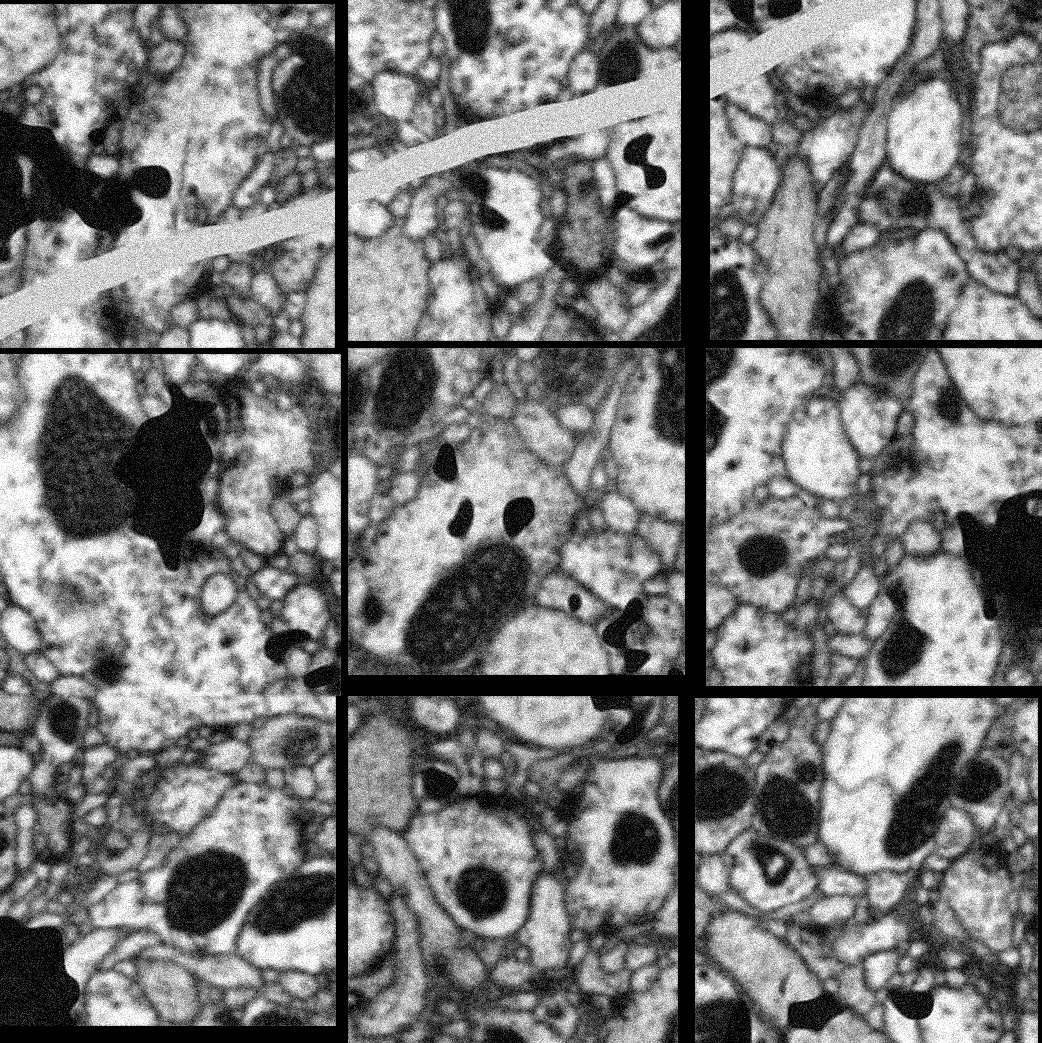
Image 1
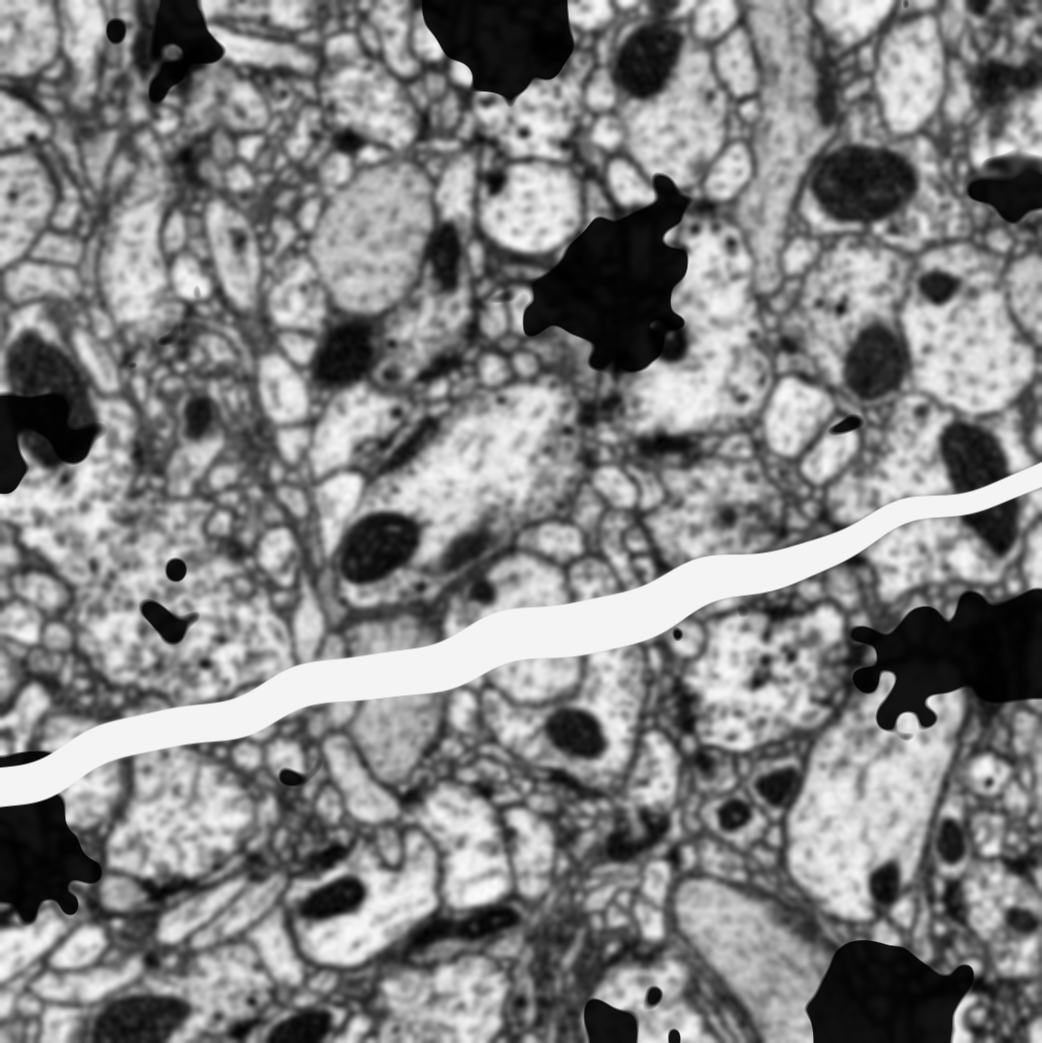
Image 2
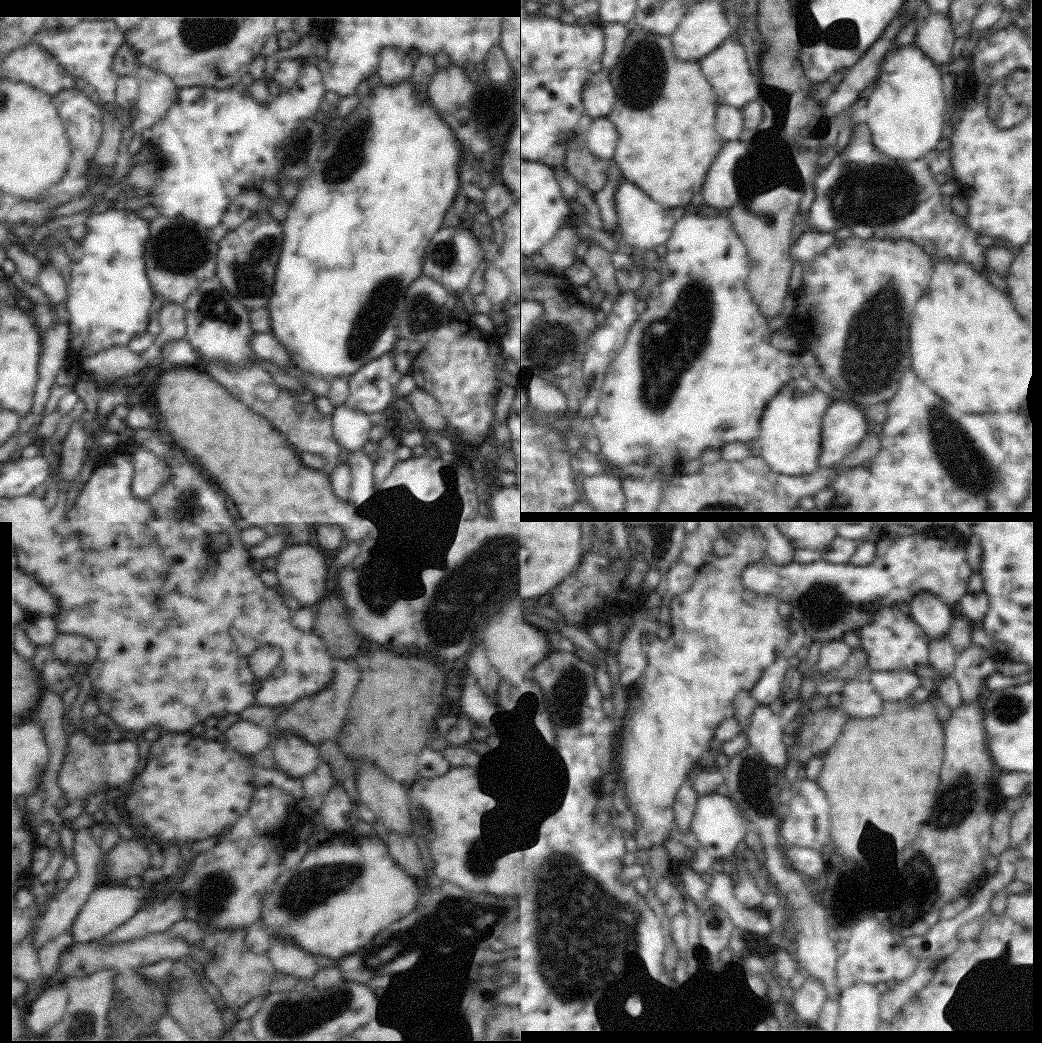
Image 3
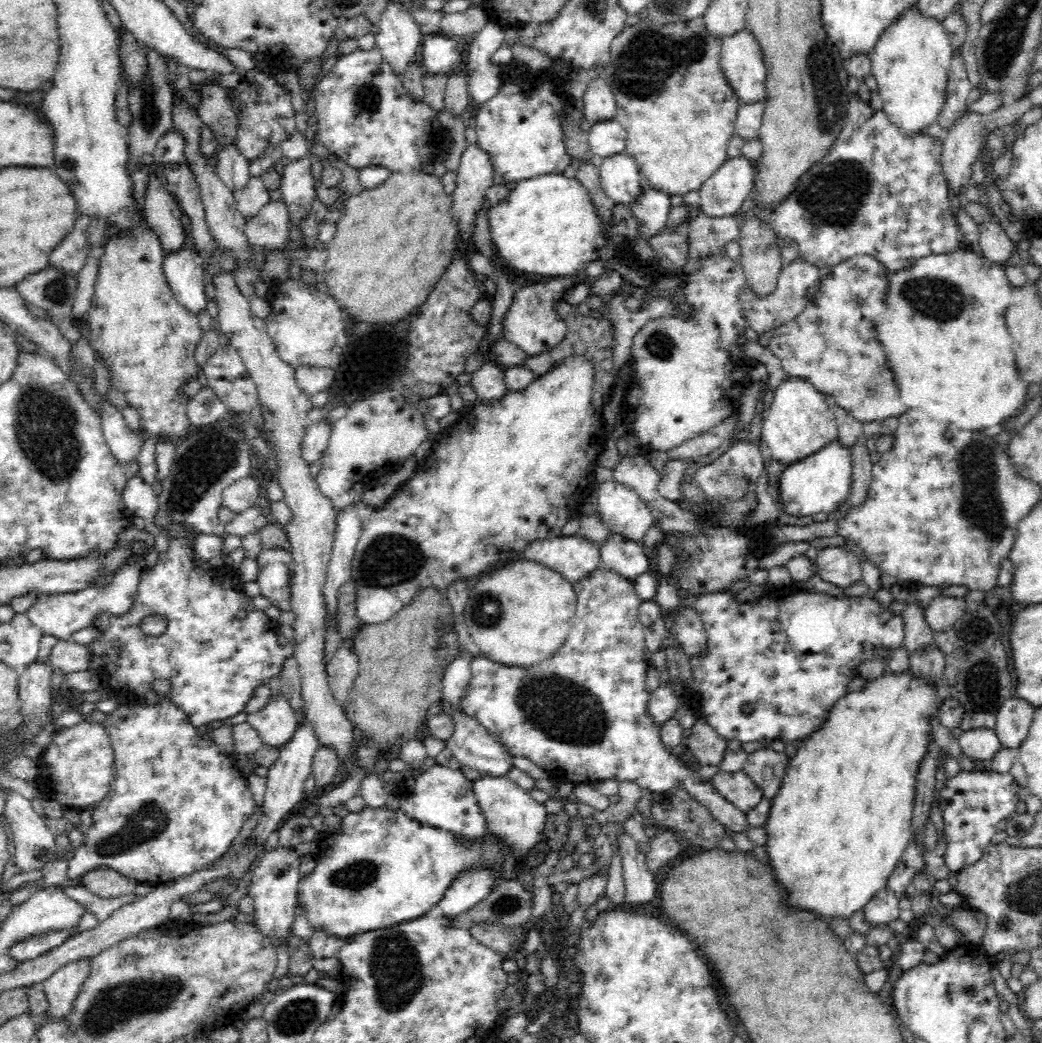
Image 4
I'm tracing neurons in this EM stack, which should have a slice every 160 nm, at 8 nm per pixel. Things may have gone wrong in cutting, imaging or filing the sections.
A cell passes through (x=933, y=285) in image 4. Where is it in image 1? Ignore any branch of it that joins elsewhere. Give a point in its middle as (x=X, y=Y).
(x=1006, y=364)

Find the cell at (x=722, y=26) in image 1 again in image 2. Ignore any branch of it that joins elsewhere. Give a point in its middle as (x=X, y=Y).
(x=721, y=11)

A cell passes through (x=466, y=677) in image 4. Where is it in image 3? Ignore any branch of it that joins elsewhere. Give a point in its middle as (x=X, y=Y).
(x=473, y=702)

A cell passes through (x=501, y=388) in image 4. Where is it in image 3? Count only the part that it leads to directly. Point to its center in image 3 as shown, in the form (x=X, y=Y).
(x=1028, y=911)

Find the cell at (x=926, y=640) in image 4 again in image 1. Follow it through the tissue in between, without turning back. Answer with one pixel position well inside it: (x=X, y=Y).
(x=921, y=540)

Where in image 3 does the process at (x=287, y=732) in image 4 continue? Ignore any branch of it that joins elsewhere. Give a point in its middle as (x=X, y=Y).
(x=296, y=757)

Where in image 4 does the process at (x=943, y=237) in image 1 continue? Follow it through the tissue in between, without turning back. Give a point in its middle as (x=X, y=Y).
(x=833, y=344)

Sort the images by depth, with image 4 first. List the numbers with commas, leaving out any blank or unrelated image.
4, 2, 3, 1

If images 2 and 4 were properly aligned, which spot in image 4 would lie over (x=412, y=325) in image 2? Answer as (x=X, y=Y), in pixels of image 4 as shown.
(x=418, y=345)

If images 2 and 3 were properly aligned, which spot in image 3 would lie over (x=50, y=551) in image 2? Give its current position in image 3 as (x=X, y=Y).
(x=67, y=569)

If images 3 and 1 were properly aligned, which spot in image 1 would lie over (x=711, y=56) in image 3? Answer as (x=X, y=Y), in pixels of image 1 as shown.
(x=719, y=32)

